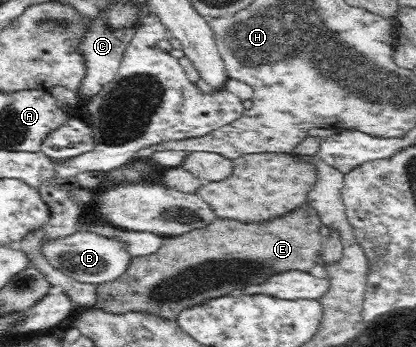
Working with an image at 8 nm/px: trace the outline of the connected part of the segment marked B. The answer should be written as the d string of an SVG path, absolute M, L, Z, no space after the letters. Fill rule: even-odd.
M80 230L74 234L52 235L51 237L45 235L36 247L52 267L78 282L95 285L118 278L126 270L131 260L125 252L125 245L122 242Z

